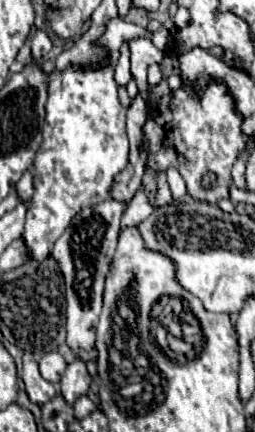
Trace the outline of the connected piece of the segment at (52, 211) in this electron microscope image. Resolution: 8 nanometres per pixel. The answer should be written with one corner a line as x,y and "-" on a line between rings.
113,18
105,24
105,32
95,42
95,46
105,50
99,64
85,68
69,64
65,70
53,70
49,74
43,142
33,164
35,194
23,232
23,240
33,260
43,262
49,256
55,240
65,232
73,216
83,206
107,200
113,178
129,164
125,108
119,104
117,84
113,78
123,42
137,36
149,36
151,40
157,40
159,50
165,50
171,40
173,26
175,24
169,20
163,24
161,32
149,34
137,24
129,24
123,18

